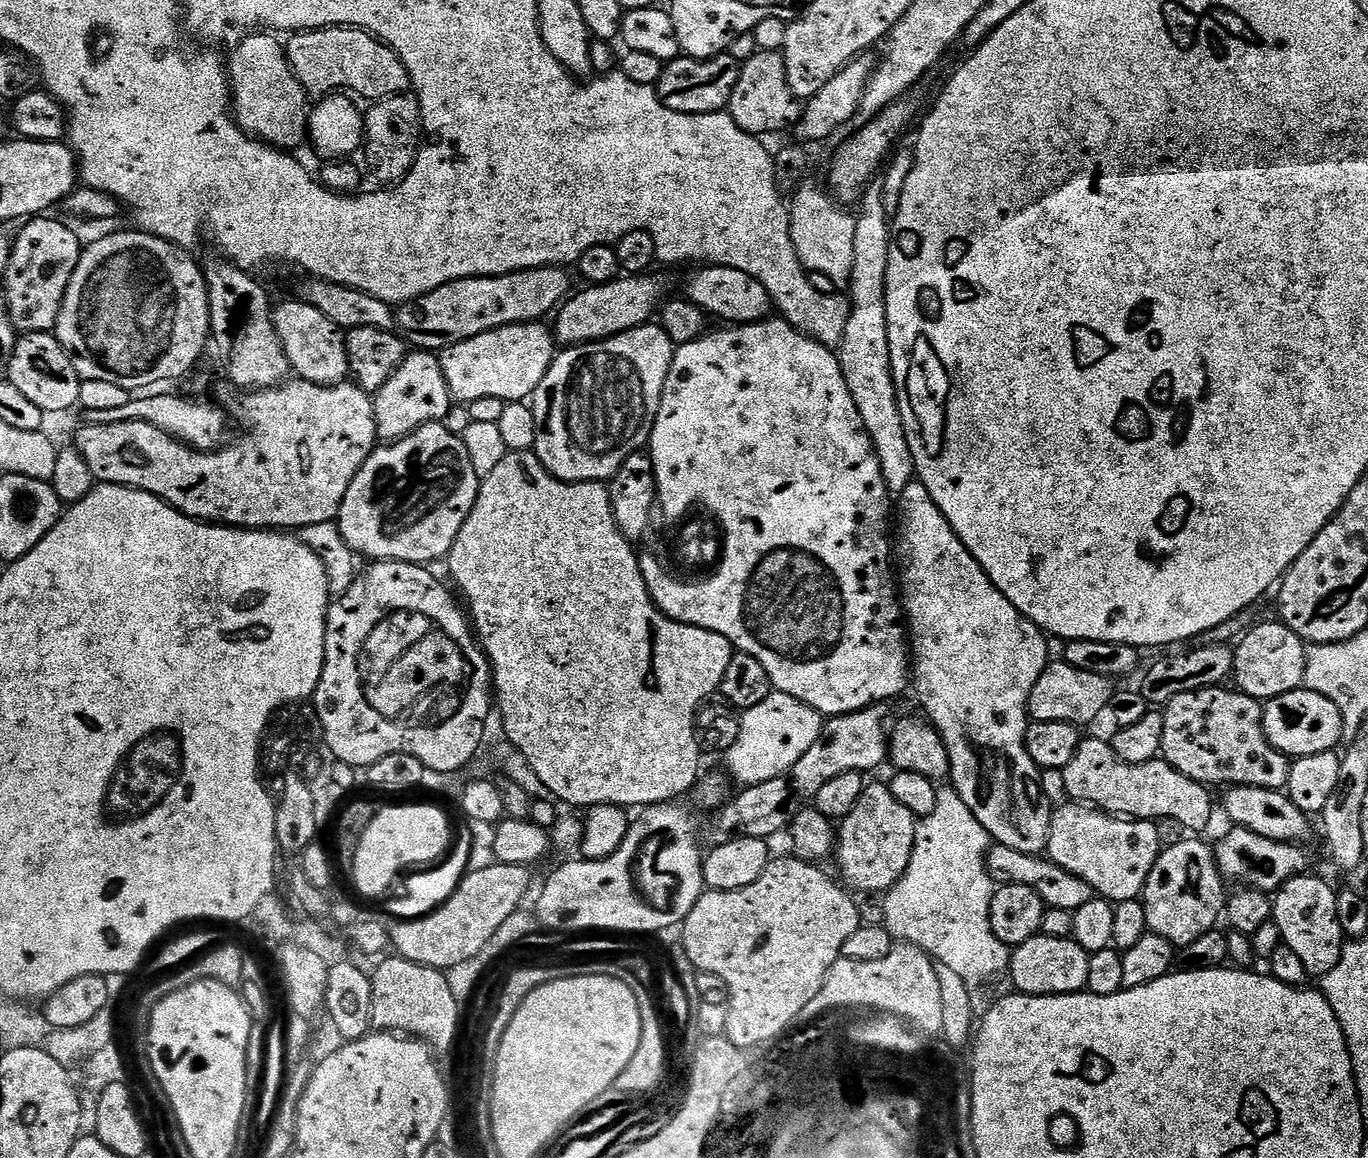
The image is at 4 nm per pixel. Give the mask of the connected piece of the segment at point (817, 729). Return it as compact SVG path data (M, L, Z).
M773 690L766 702L758 702L758 706L743 709L738 739L726 754L729 774L740 786L770 782L770 778L786 774L786 770L790 770L790 766L794 766L794 762L798 762L798 758L802 758L810 746L814 746L825 723L825 717L810 706L798 702L798 698L790 698L790 694Z

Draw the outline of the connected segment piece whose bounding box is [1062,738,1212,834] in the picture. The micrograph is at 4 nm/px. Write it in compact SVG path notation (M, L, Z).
M1081 739L1074 758L1070 758L1070 766L1062 771L1069 801L1098 808L1113 816L1153 822L1177 820L1192 834L1200 834L1212 820L1212 796L1205 785L1186 778L1186 774L1178 774L1178 770L1162 758L1145 764L1124 764L1107 739Z

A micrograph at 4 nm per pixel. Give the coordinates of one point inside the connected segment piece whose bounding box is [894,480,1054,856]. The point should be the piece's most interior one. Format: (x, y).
(976, 657)

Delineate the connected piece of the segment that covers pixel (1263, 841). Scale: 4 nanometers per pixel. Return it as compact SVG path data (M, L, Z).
M1239 826L1231 829L1215 845L1216 865L1220 868L1225 881L1237 880L1237 885L1245 888L1257 888L1259 892L1275 893L1291 876L1309 871L1308 856L1300 849L1299 843L1282 844L1279 840L1262 838Z

